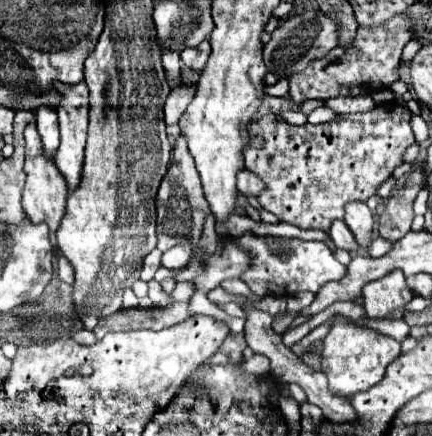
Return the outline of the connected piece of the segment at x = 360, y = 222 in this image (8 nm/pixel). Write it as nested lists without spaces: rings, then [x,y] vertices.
[[[347,203],[345,205],[345,219],[347,227],[355,235],[357,243],[367,249],[371,243],[371,231],[373,231],[373,213],[365,203]]]

